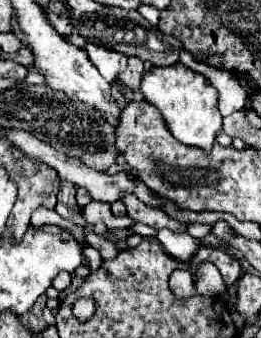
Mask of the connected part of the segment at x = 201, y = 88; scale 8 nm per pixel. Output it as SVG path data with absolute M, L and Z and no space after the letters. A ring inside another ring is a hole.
M177 62L173 66L163 66L163 68L155 68L153 72L145 72L143 80L141 80L141 92L143 92L145 100L161 112L161 118L167 124L169 132L181 144L195 146L205 152L209 152L213 148L213 144L217 142L217 134L223 130L223 116L219 114L219 108L217 108L217 90L209 84L209 80L205 76L201 76L201 74L193 72L191 68L183 66L181 62Z

